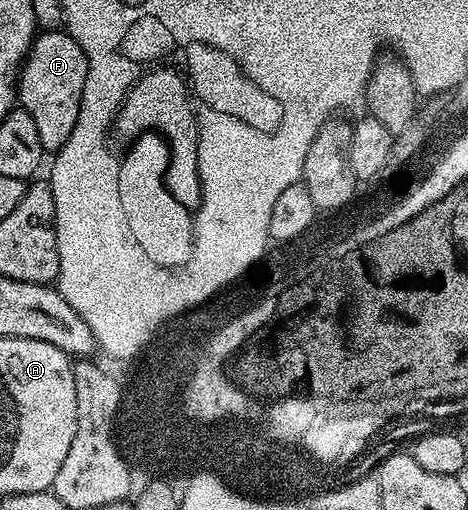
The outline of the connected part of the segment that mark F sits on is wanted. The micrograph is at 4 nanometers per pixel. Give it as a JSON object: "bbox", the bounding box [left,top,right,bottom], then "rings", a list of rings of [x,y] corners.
{"bbox":[18,29,88,152],"rings":[[[63,29],[46,30],[37,33],[24,64],[20,68],[18,79],[18,102],[30,116],[34,116],[34,125],[38,128],[38,136],[42,139],[45,151],[55,152],[70,140],[70,132],[74,132],[74,124],[78,124],[78,108],[82,100],[82,88],[86,88],[86,72],[88,61],[82,48]]]}

